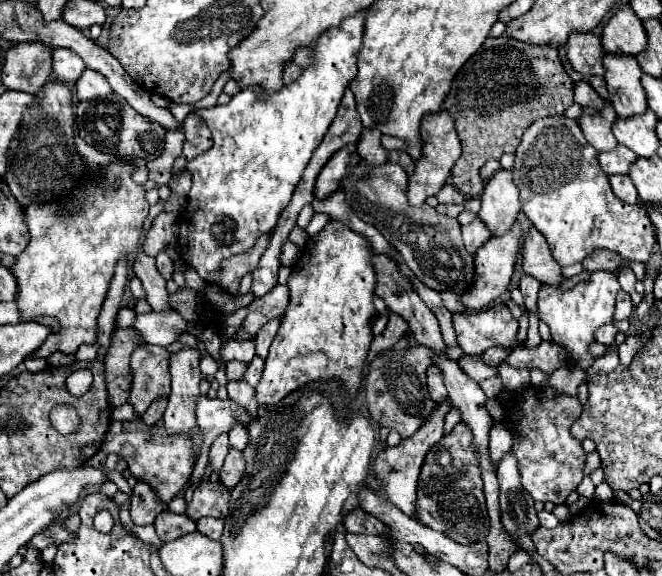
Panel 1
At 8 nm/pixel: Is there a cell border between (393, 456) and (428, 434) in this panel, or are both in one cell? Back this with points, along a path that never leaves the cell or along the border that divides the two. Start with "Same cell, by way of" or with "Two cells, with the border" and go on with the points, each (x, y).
Same cell, by way of (415, 450)

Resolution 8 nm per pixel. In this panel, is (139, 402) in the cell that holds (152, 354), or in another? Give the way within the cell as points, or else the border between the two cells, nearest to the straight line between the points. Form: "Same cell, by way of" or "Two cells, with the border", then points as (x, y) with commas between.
Same cell, by way of (141, 378)

